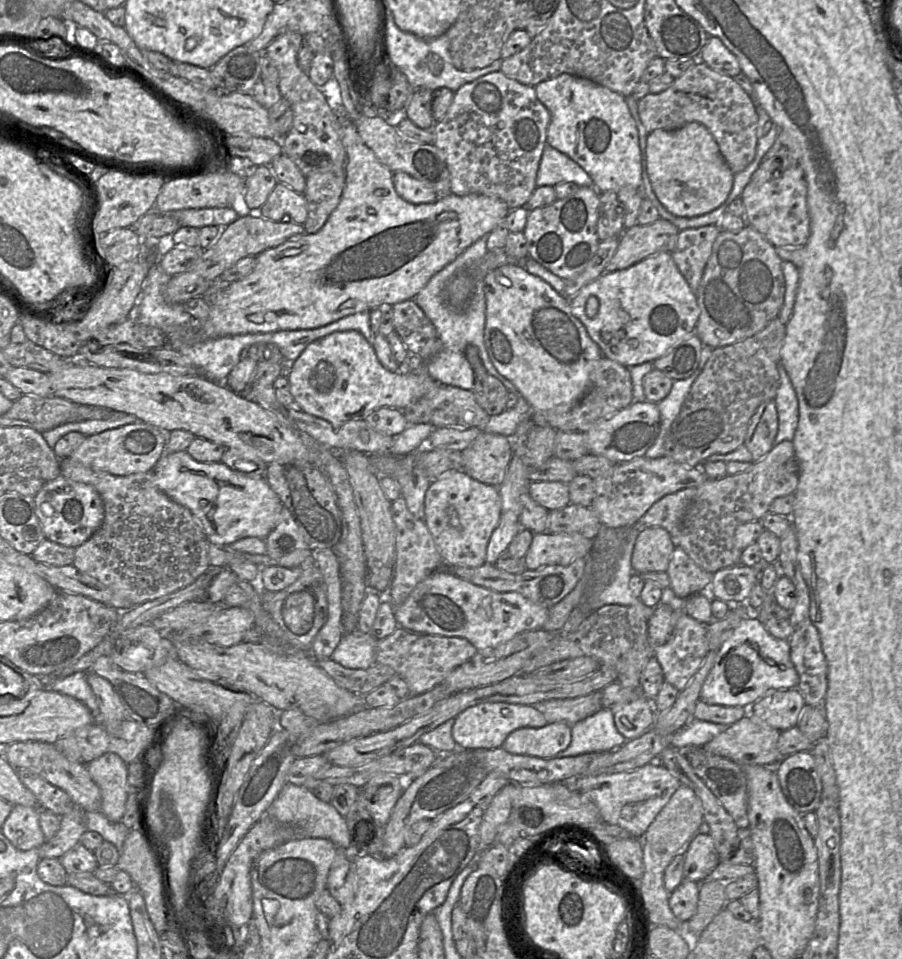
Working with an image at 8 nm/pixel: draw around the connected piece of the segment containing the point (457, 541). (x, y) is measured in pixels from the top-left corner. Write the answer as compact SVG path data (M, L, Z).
M450 470L432 481L425 497L425 522L444 563L478 568L487 563L491 537L502 517L498 487L482 483L462 470Z

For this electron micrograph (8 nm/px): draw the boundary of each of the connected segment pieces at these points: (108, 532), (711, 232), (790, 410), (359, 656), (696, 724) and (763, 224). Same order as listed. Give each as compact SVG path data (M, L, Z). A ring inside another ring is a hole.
M70 458L60 459L59 467L61 475L66 477L67 479L93 486L101 496L105 509L104 521L101 527L96 531L96 533L90 539L88 539L86 542L75 548L74 560L72 564L78 570L97 579L102 584L111 588L118 595L128 599L128 601L130 601L133 606L138 606L147 601L158 599L160 597L173 593L177 590L180 590L192 584L196 579L198 579L209 569L210 567L208 560L209 541L205 536L205 533L203 531L200 522L194 517L194 515L188 508L174 502L157 487L153 471L146 473L134 473L127 476L117 476L107 472L93 470L89 467L82 465L81 463L71 460Z
M717 225L680 231L671 255L679 271L697 296L713 244L721 229Z
M782 363L778 366L780 385L775 396L778 413L778 431L774 446L794 438L799 420L798 399L790 377Z
M358 630L344 633L331 659L346 668L367 669L376 664L377 641Z
M692 719L671 736L671 746L679 749L702 747L727 728L725 724Z
M761 161L740 197L748 225L763 235L774 247L805 246L810 237L807 187L800 165L786 170L774 169L773 163Z

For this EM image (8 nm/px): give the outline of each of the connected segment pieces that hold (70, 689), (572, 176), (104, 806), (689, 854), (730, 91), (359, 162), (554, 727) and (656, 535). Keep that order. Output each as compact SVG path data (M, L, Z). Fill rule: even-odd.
M86 672L73 673L66 677L43 678L46 688L71 696L85 704L96 721L99 721L99 707L96 697L86 679Z
M546 142L536 177L536 185L537 187L555 187L563 182L575 183L579 187L594 187L592 178L582 167Z
M105 753L86 764L101 792L100 812L112 822L121 821L127 800L127 765L117 754Z
M696 833L686 847L684 879L701 883L720 863L710 834Z
M698 61L681 76L676 77L667 89L659 93L648 93L638 100L638 113L648 133L657 129L675 130L690 122L701 123L716 140L733 174L743 171L755 157L758 115L750 97L732 77L714 71L702 61Z
M332 77L325 88L347 155L346 183L337 208L317 233L304 232L263 251L256 256L255 268L248 276L221 284L207 296L199 296L208 300L210 312L204 321L195 322L192 329L181 332L183 345L225 336L315 329L356 313L413 300L435 274L476 241L489 235L510 212L504 201L480 194L457 196L448 193L428 204L403 200L395 190L393 172L380 163L359 136L355 122L342 104L337 80Z
M548 723L539 728L519 728L508 735L502 745L512 754L553 758L571 743L571 725Z
M661 527L645 528L638 535L632 554L635 574L666 572L675 550L669 532Z

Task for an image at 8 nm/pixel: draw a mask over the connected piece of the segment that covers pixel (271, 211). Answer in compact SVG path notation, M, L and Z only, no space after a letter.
M278 182L258 212L265 219L289 220L303 226L308 216L307 201L302 193Z

